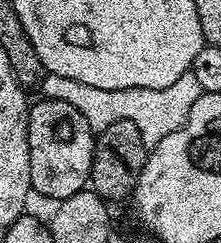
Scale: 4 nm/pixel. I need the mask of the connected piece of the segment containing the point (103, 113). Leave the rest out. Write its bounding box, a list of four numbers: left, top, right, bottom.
[39,69,203,149]

